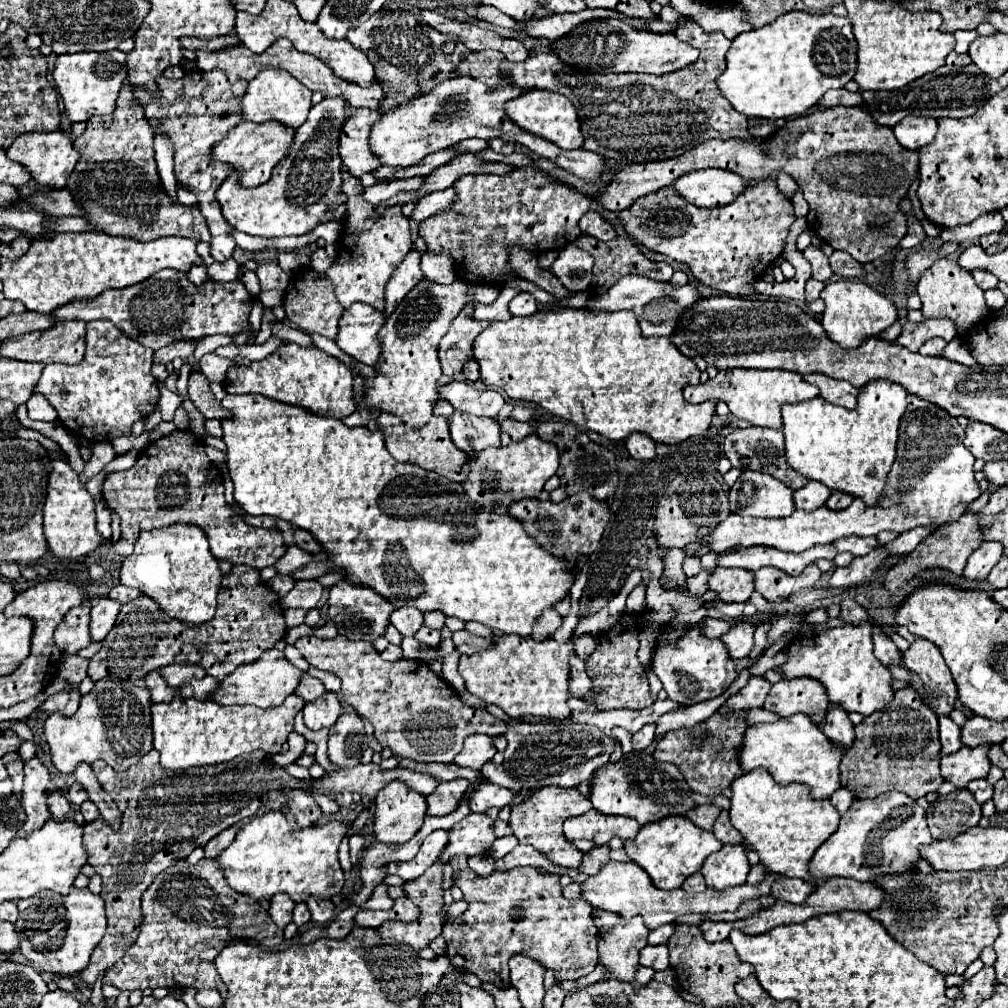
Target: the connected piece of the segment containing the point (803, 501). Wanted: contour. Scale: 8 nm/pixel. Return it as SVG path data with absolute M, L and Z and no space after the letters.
M810 480L804 488L794 492L794 502L796 502L796 508L810 512L810 510L824 506L830 494L832 494L832 490L828 490L828 486L824 486L822 482Z

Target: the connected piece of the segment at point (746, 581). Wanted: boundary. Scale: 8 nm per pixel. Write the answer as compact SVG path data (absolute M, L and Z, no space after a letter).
M716 568L710 576L710 590L718 592L720 600L724 602L744 602L754 592L754 572L752 570L740 570L740 568Z

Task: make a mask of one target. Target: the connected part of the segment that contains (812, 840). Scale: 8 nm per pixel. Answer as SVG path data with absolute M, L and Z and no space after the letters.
M750 770L732 780L730 788L730 822L752 846L768 872L778 872L788 878L802 878L820 884L808 872L808 862L816 848L828 840L838 828L840 814L830 800L812 798L808 786L788 784L780 786L768 770Z

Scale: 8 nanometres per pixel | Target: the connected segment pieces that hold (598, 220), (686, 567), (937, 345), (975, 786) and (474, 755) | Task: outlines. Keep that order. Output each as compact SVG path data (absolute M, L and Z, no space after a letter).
M594 210L586 212L580 218L580 228L582 228L584 234L590 234L590 236L594 236L598 240L604 240L604 242L616 238L616 228L610 224L610 220L606 220L604 216L600 216Z
M690 557L690 559L686 559L682 567L687 578L691 578L702 571L699 557Z
M932 338L926 344L922 344L918 352L924 354L924 356L938 356L938 354L944 352L944 348L946 348L946 342L942 338Z
M976 780L976 782L968 782L968 786L966 786L968 790L972 790L972 794L974 794L974 798L980 802L980 804L984 804L984 802L988 802L990 798L992 798L992 784L988 782L988 780Z
M472 734L472 738L464 740L464 748L454 758L454 764L464 766L464 768L472 768L472 770L480 770L486 762L492 760L492 756L496 752L498 750L496 750L496 746L492 742L492 736Z

